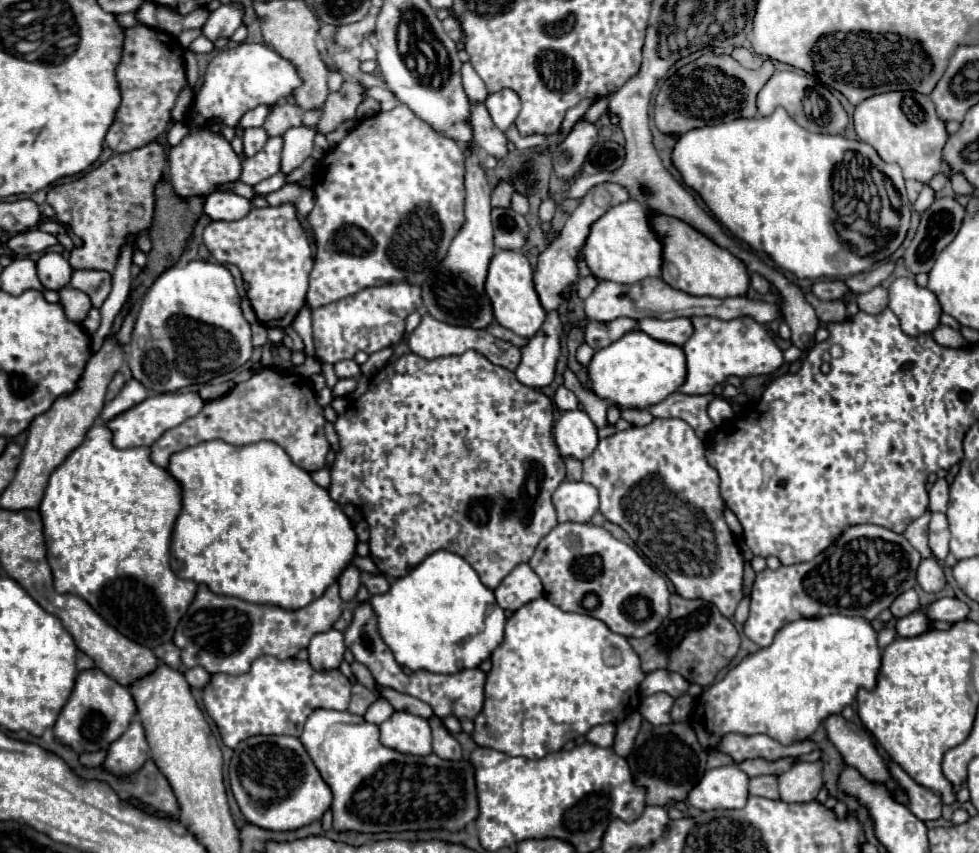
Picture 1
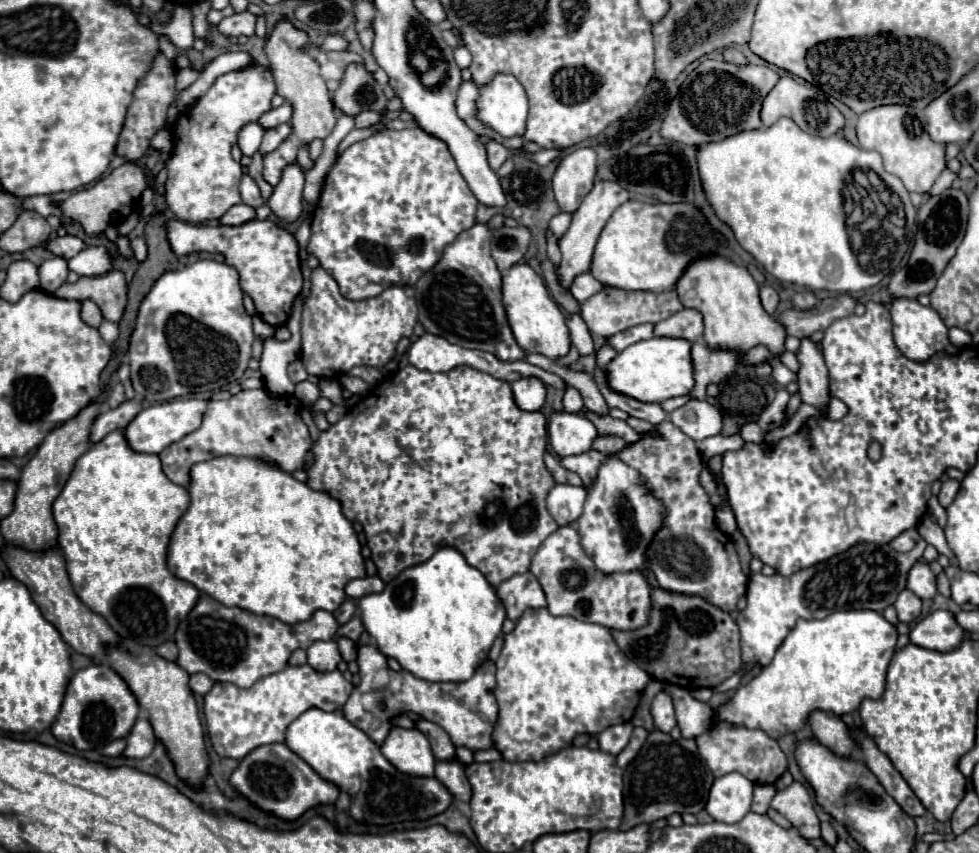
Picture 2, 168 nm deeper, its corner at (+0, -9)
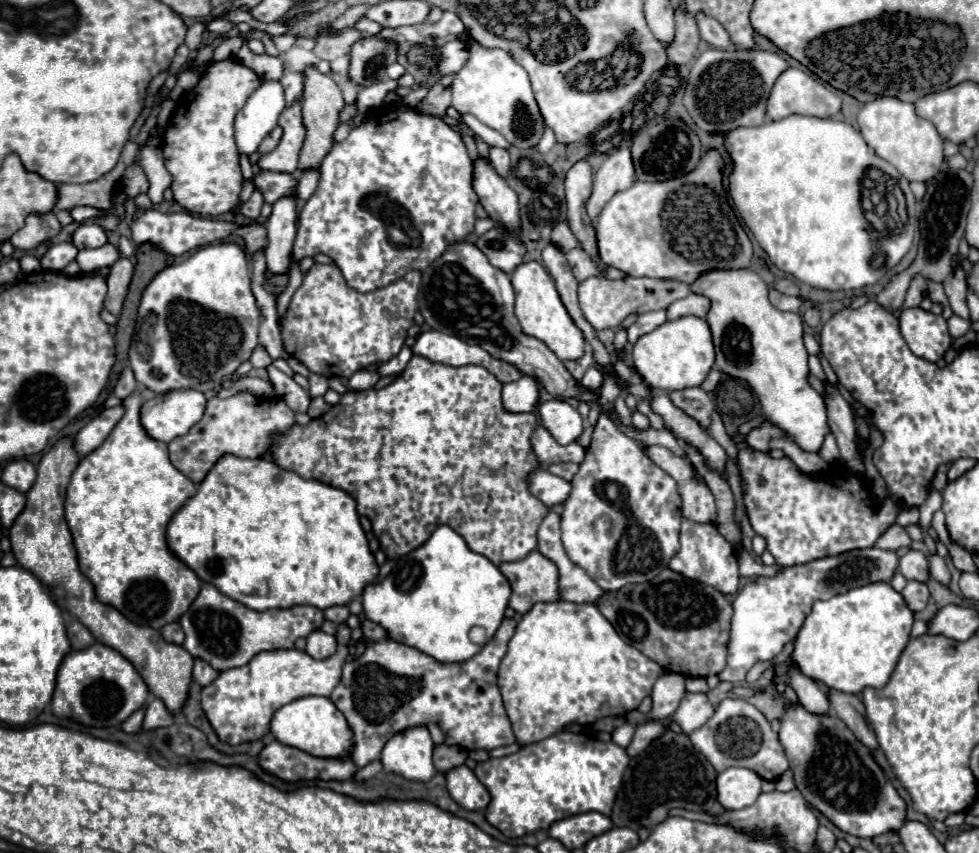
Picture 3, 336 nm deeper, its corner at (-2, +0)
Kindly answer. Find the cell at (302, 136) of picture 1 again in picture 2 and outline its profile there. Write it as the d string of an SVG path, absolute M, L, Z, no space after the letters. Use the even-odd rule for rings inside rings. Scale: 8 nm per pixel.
M292 164L284 170L280 184L274 188L274 194L268 200L268 206L278 216L280 222L292 224L302 214L302 188L304 188L304 170L298 164Z

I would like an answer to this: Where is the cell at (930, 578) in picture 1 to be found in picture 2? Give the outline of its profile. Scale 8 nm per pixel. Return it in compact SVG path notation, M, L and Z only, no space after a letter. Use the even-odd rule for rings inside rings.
M920 560L910 568L908 578L906 578L906 588L912 590L922 600L936 596L936 592L938 592L936 590L936 576L926 562Z

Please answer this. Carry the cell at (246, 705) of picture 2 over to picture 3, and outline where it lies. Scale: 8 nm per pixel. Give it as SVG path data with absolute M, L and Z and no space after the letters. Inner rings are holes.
M346 623L340 625L340 633L336 637L338 651L324 661L316 661L298 649L268 651L256 655L244 667L222 671L210 685L202 687L202 709L218 739L228 745L260 741L270 735L270 721L280 707L308 695L330 697L342 679L342 667L348 657L346 643L350 639L350 629Z

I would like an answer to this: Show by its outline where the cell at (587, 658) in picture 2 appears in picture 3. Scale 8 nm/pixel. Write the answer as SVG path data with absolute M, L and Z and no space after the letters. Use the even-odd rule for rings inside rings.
M568 601L536 603L516 625L508 643L508 651L498 669L498 687L504 699L506 715L512 723L516 743L520 747L538 743L546 737L562 733L564 727L592 723L608 715L626 715L650 695L662 667L624 643L614 627L602 617L596 605L576 605Z

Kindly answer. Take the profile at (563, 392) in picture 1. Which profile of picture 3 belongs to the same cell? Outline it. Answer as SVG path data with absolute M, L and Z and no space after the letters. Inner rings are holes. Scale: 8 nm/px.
M590 367L590 369L584 373L580 385L588 387L588 389L596 389L596 387L602 385L602 381L604 381L604 373L602 373L600 369L596 369L596 367Z

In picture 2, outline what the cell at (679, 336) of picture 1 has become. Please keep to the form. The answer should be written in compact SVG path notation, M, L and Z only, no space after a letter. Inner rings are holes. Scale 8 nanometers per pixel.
M684 308L682 312L676 312L668 316L666 320L658 322L654 328L656 336L666 336L666 338L686 338L690 342L698 342L702 338L704 322L702 314L698 310L688 310Z

